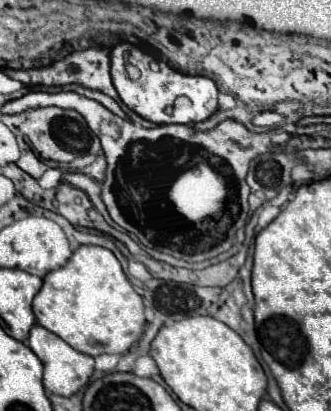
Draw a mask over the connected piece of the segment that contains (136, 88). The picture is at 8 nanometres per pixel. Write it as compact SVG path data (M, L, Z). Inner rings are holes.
M120 43L112 49L112 81L114 81L114 87L120 95L120 99L126 103L126 107L130 107L132 111L136 111L140 117L152 121L152 123L158 123L158 125L168 125L168 123L200 123L200 121L206 121L210 115L216 113L218 109L218 89L214 85L212 79L208 77L200 77L200 75L184 75L184 73L176 73L174 69L168 67L168 63L158 63L160 69L158 71L152 71L150 69L150 61L152 55L144 53L142 49L130 45L130 43ZM126 65L134 65L140 69L140 79L132 81L128 77L128 71L126 71ZM178 97L186 97L188 101L180 101L176 105L176 99Z

